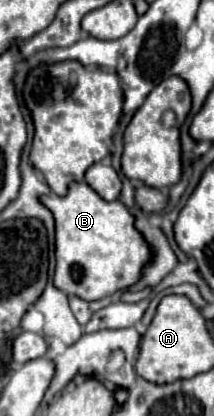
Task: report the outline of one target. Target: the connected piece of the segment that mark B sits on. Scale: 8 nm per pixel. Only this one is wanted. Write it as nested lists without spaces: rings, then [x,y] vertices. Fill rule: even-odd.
[[[86,181],[72,183],[66,197],[46,195],[42,203],[54,213],[56,219],[56,275],[54,285],[66,295],[76,295],[86,301],[108,297],[116,291],[124,291],[140,281],[142,269],[152,261],[152,249],[144,235],[134,225],[134,215],[122,201],[104,201]]]

